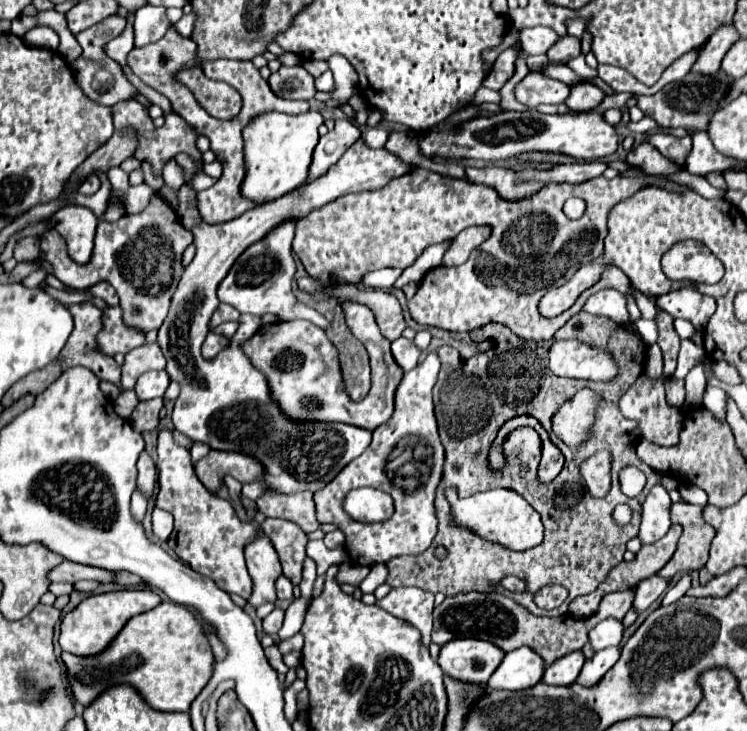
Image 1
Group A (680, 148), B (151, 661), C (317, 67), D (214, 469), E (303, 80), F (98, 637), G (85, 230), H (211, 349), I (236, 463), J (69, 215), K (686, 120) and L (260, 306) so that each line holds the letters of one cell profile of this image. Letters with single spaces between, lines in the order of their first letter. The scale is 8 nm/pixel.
A
B
C
D I
E
F
G J
H
K
L

